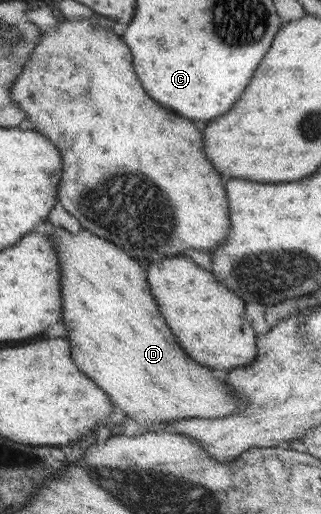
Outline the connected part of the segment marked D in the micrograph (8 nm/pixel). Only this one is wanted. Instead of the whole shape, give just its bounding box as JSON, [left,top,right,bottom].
[49,229,245,431]

